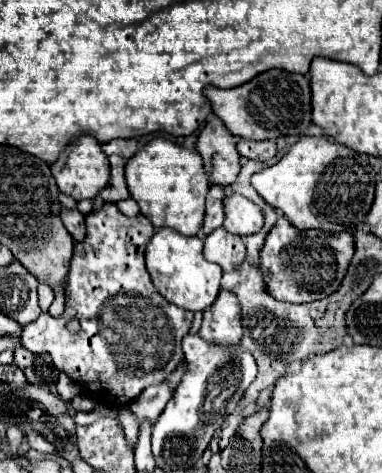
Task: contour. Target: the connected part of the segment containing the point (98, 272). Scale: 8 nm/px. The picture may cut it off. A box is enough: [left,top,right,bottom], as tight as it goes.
[22,204,194,408]

